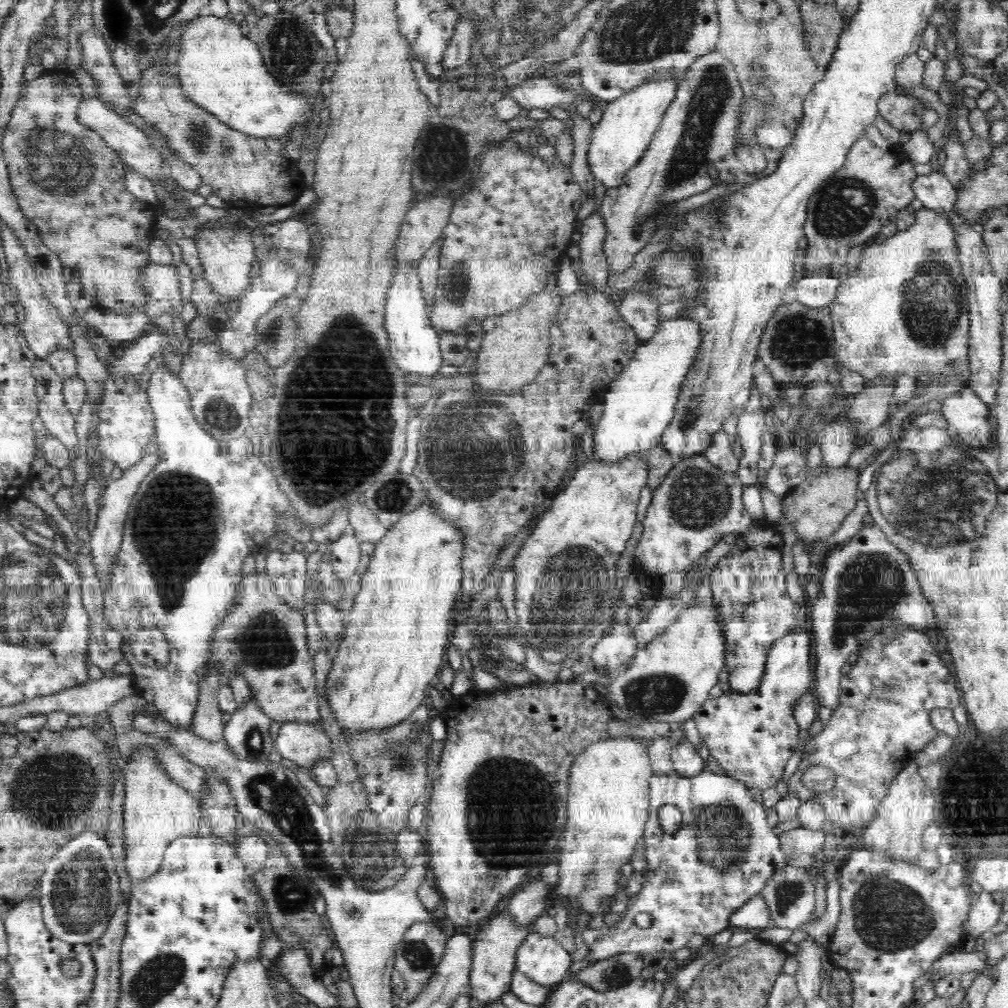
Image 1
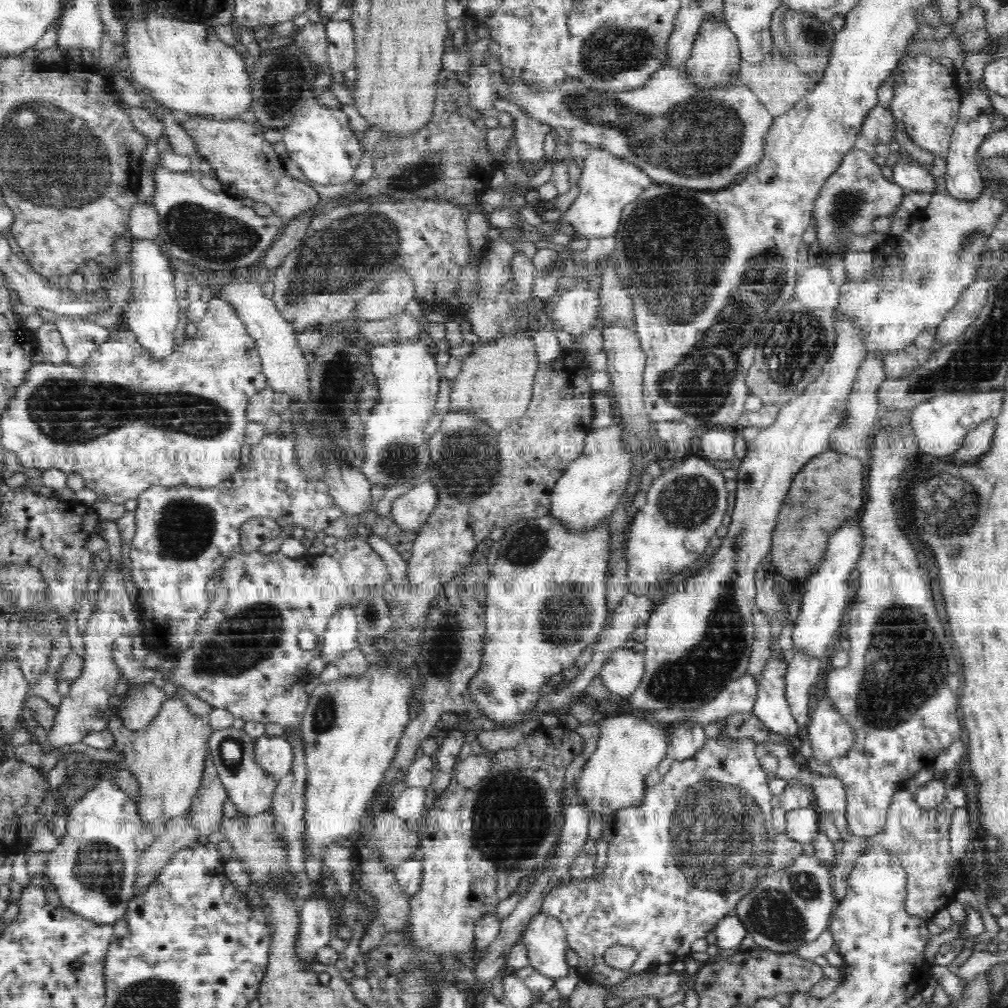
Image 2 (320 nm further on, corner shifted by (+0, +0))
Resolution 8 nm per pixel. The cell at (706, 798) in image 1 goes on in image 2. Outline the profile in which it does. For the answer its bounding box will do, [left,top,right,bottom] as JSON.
[541,735,774,986]

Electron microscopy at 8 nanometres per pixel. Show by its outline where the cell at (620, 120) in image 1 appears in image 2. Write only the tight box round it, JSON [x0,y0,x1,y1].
[561,147,655,238]

